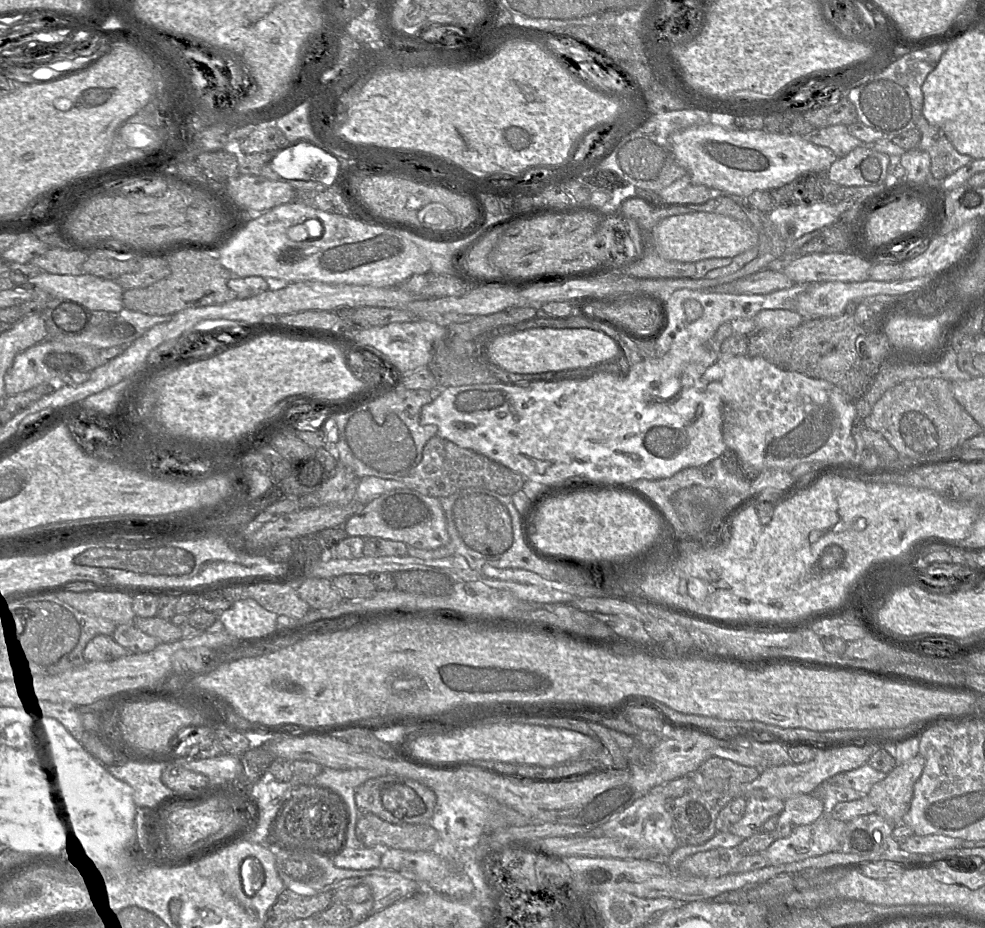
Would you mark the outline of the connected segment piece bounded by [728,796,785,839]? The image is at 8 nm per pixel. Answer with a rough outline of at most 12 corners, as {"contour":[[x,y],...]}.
{"contour":[[746,797],[743,817],[728,831],[743,839],[779,815],[785,801]]}

